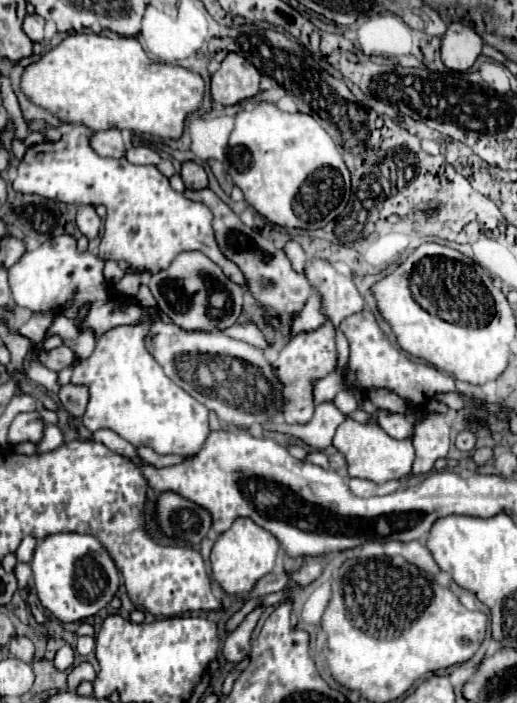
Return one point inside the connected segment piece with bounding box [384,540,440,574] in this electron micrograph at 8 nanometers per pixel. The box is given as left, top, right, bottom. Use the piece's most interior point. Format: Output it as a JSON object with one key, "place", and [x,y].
{"place":[414,552]}

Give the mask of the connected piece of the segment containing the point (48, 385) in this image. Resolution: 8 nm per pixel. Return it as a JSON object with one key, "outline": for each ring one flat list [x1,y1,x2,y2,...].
{"outline":[[30,352,24,360,24,372,26,376,30,376,30,380,34,384,40,384,44,386,48,392,54,392,58,394,60,390,60,384,58,384,58,372,52,372,48,368,42,368,42,364,34,364,34,360,30,360]]}

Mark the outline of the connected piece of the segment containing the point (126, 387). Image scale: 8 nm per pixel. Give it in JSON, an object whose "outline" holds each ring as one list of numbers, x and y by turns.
{"outline":[[146,316,132,326,116,326,104,332,90,358,74,368,72,384,88,388,90,398,84,412,84,426,94,432,110,428,134,446,150,446,156,454,196,454,208,434,208,410,180,386,176,386,146,350,152,318]]}

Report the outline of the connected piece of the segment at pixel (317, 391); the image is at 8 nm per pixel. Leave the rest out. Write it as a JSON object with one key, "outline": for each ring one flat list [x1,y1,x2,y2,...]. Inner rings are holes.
{"outline":[[332,372,324,378,314,380,314,404,320,404,322,400,332,400,340,390,344,388,344,378,338,372]]}

